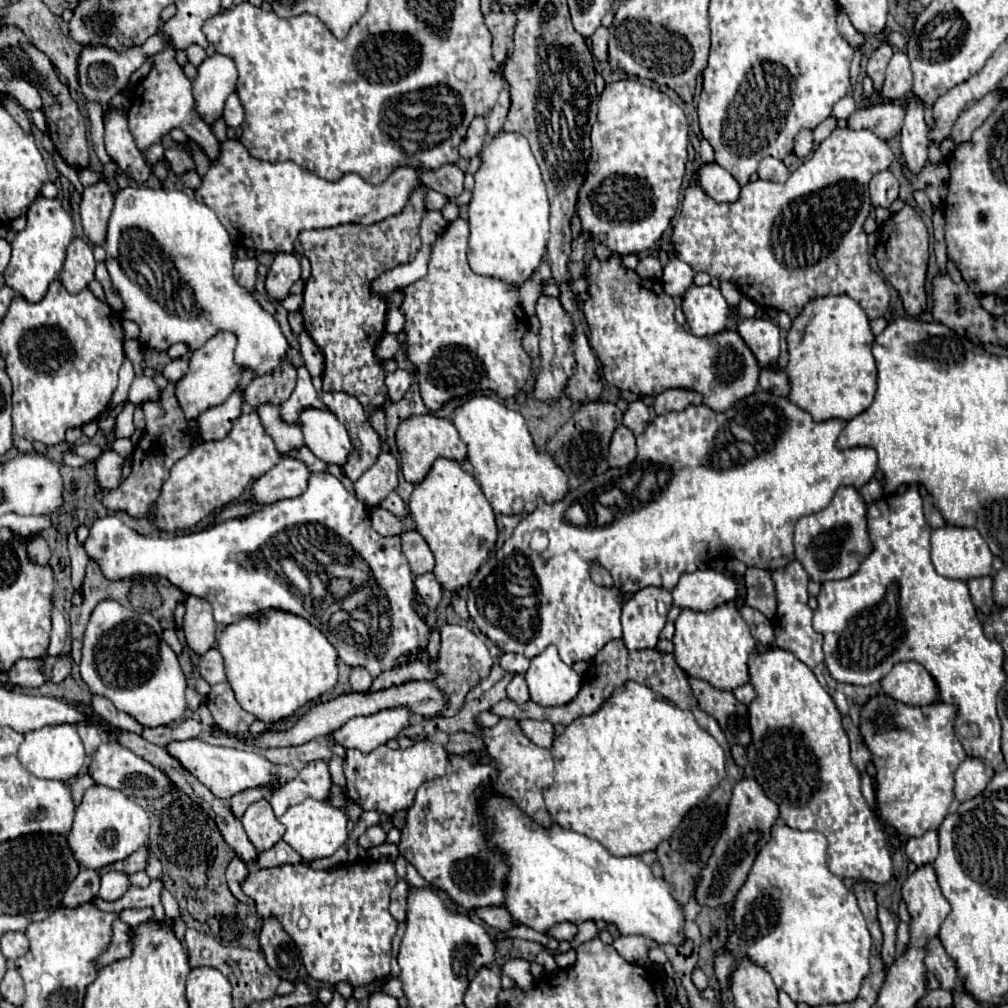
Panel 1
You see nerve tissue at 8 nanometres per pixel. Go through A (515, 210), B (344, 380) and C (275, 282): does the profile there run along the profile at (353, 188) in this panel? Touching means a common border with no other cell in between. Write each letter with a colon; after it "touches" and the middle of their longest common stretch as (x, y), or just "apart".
A: apart
B: touches (355, 222)
C: touches (286, 253)

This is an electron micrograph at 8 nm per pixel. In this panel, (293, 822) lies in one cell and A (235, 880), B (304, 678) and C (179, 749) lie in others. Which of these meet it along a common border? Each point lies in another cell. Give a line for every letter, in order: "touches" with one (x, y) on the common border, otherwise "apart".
A: apart
B: apart
C: apart

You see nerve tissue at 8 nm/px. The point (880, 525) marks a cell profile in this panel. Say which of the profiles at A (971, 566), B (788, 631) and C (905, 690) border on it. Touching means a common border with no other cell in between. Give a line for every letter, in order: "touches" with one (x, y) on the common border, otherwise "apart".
A: touches (935, 568)
B: touches (821, 635)
C: touches (923, 667)

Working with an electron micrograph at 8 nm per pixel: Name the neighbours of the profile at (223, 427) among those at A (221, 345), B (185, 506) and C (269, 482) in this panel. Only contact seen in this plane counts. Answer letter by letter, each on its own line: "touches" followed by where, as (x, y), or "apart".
A: touches (216, 405)
B: touches (226, 435)
C: apart

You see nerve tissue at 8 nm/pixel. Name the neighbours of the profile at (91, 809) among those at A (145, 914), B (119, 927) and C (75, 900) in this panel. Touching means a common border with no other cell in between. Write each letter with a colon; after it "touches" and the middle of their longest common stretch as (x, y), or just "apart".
A: apart
B: apart
C: touches (89, 867)

